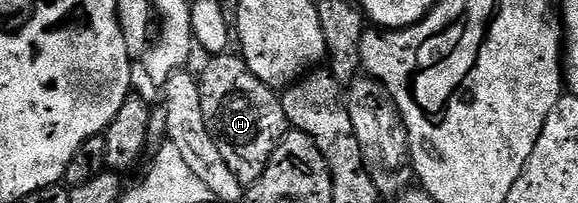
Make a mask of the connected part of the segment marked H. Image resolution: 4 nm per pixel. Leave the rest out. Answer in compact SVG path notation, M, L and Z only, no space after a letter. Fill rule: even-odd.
M236 52L218 53L208 60L205 70L199 73L199 93L207 131L217 141L227 167L233 169L237 177L259 178L287 132L280 96L264 85L247 67L244 57Z

